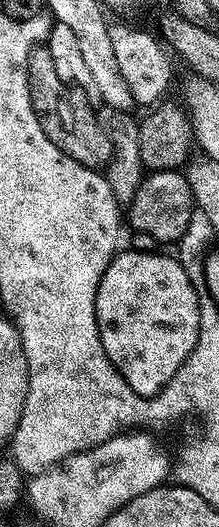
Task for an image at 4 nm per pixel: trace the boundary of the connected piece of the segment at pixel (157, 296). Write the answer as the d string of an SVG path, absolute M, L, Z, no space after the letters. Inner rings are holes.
M132 248L116 253L101 278L95 301L105 356L117 367L125 384L142 398L152 398L167 387L199 339L195 286L178 257L157 253Z

